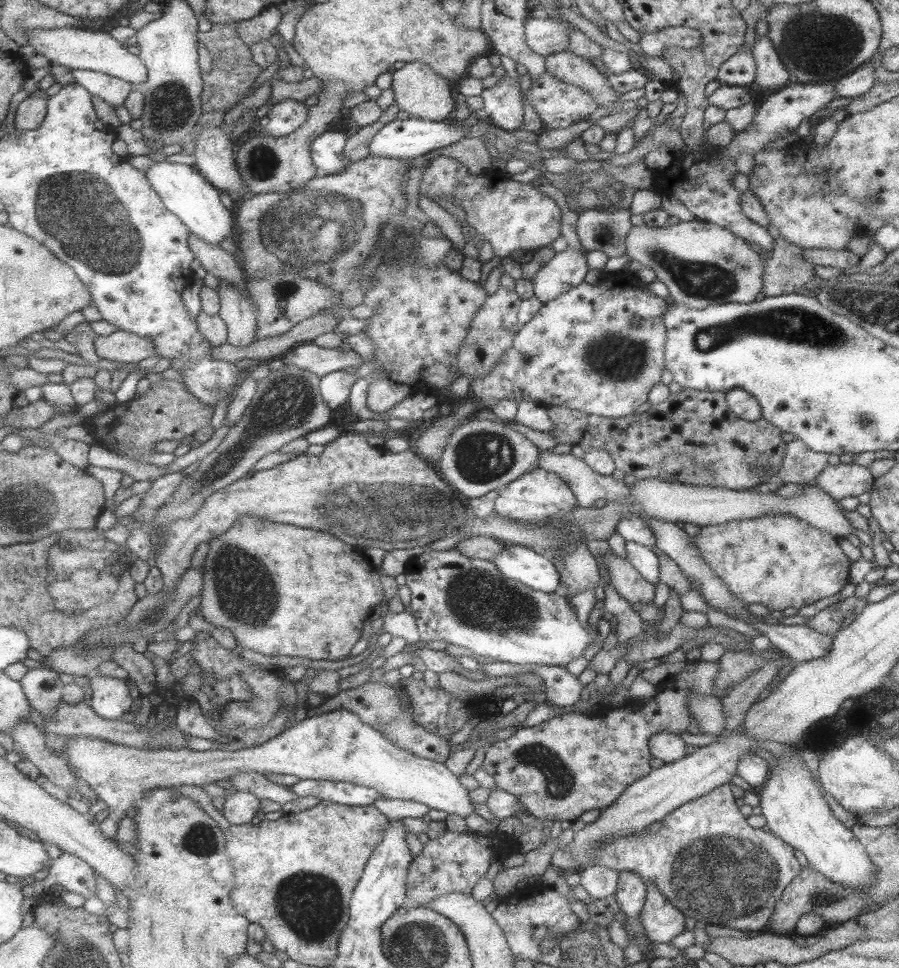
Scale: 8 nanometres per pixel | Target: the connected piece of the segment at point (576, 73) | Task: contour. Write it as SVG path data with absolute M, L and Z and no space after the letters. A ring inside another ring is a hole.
M556 52L555 55L547 56L547 66L548 72L558 76L560 80L584 88L585 92L595 97L600 107L611 107L622 96L615 92L606 76L593 63L578 53Z

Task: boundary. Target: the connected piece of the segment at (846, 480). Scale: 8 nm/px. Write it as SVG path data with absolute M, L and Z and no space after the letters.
M842 464L828 467L817 476L815 486L838 501L852 496L858 497L872 491L875 482L869 468L858 464Z

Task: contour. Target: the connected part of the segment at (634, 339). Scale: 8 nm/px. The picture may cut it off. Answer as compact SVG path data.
M634 275L633 278L620 278L616 280L613 289L602 291L600 285L590 285L588 283L581 284L573 288L570 292L564 293L560 298L552 300L543 305L542 309L526 323L515 340L515 345L499 360L499 365L496 365L484 379L476 379L471 384L470 395L477 400L480 409L493 411L502 400L512 399L522 404L525 400L534 400L546 407L570 407L578 411L583 411L588 415L597 415L608 418L620 418L632 415L641 404L648 400L650 389L660 382L662 378L662 370L665 368L665 346L667 341L667 330L663 323L664 311L668 308L670 300L662 299L655 293L650 291L648 285L639 277Z

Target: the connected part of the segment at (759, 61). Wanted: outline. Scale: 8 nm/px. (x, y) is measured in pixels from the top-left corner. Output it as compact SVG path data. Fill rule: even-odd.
M756 35L752 47L756 61L757 74L753 83L760 91L784 87L790 80L790 74L767 35Z

